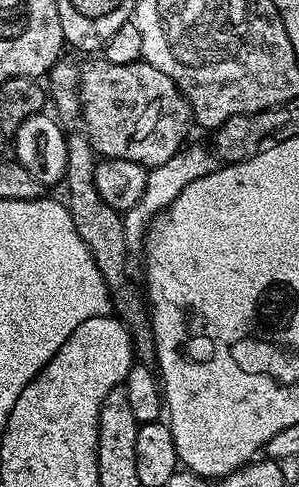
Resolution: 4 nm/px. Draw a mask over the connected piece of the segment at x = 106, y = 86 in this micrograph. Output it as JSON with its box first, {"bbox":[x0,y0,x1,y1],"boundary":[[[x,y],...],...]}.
{"bbox":[80,59,194,169],"boundary":[[[97,59],[97,61],[90,62],[88,66],[85,64],[80,70],[80,115],[83,132],[88,134],[88,141],[101,158],[130,159],[134,163],[138,163],[148,169],[153,169],[162,163],[166,163],[166,159],[170,159],[170,155],[177,153],[185,144],[186,138],[184,136],[187,135],[188,128],[193,128],[194,125],[192,109],[188,105],[184,94],[176,86],[176,81],[170,79],[170,75],[162,75],[162,71],[158,71],[158,67],[150,67],[150,63],[146,63],[142,59],[134,63],[110,63],[103,59]]]}

